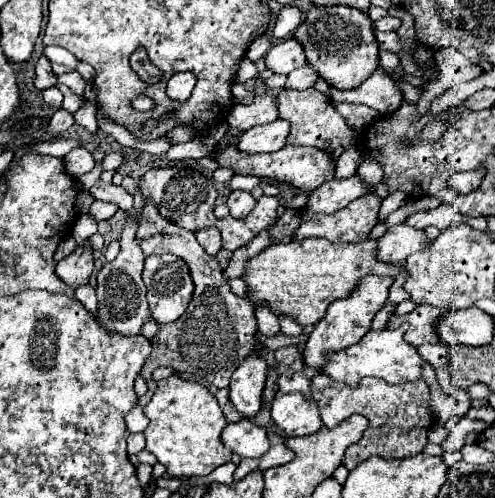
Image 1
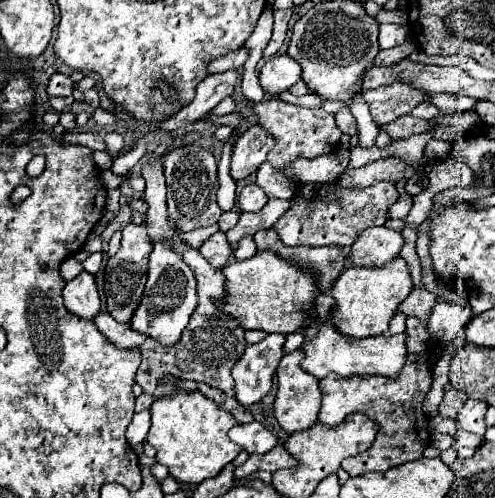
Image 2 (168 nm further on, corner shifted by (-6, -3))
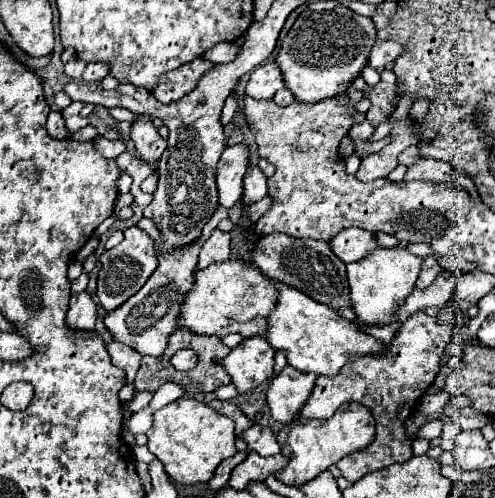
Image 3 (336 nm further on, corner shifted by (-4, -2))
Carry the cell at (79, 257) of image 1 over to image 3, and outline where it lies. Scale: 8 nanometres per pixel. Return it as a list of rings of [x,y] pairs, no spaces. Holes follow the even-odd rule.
[[[87,292],[71,296],[67,318],[65,318],[69,328],[91,332],[91,330],[95,330],[95,320],[97,320],[97,308],[95,308],[95,302],[91,300],[91,296]]]

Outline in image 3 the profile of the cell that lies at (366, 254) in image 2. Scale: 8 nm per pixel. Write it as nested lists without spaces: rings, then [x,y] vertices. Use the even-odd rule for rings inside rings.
[[[345,228],[339,234],[335,234],[329,244],[331,244],[331,250],[335,252],[335,256],[345,264],[361,260],[373,248],[377,248],[373,232],[367,232],[361,228]]]

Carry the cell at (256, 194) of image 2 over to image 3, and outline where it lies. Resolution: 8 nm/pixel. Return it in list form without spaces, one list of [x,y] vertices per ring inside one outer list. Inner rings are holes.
[[[249,164],[249,170],[245,172],[245,178],[243,178],[243,186],[245,186],[245,192],[243,192],[243,202],[257,202],[261,198],[267,196],[267,178],[265,174]]]

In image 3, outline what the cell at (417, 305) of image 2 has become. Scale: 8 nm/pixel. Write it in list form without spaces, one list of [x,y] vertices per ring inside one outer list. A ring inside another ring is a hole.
[[[423,310],[411,314],[397,332],[389,346],[389,354],[369,354],[365,358],[353,358],[345,364],[337,376],[317,376],[315,388],[299,410],[303,418],[331,418],[335,410],[345,402],[359,402],[373,412],[377,422],[377,438],[367,448],[349,454],[337,464],[341,474],[349,482],[357,482],[369,472],[383,470],[395,462],[407,462],[411,452],[411,440],[405,436],[405,420],[415,412],[421,394],[435,382],[439,372],[441,352],[453,338],[451,324],[439,324]]]

